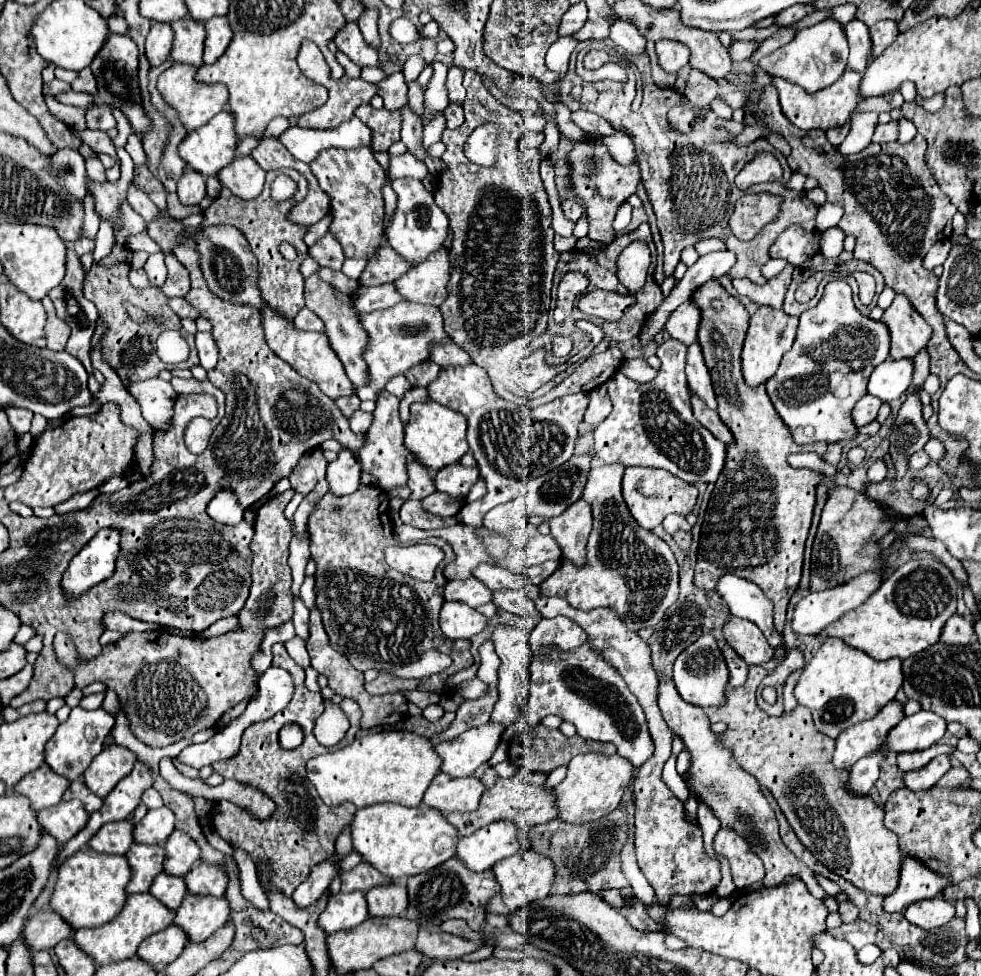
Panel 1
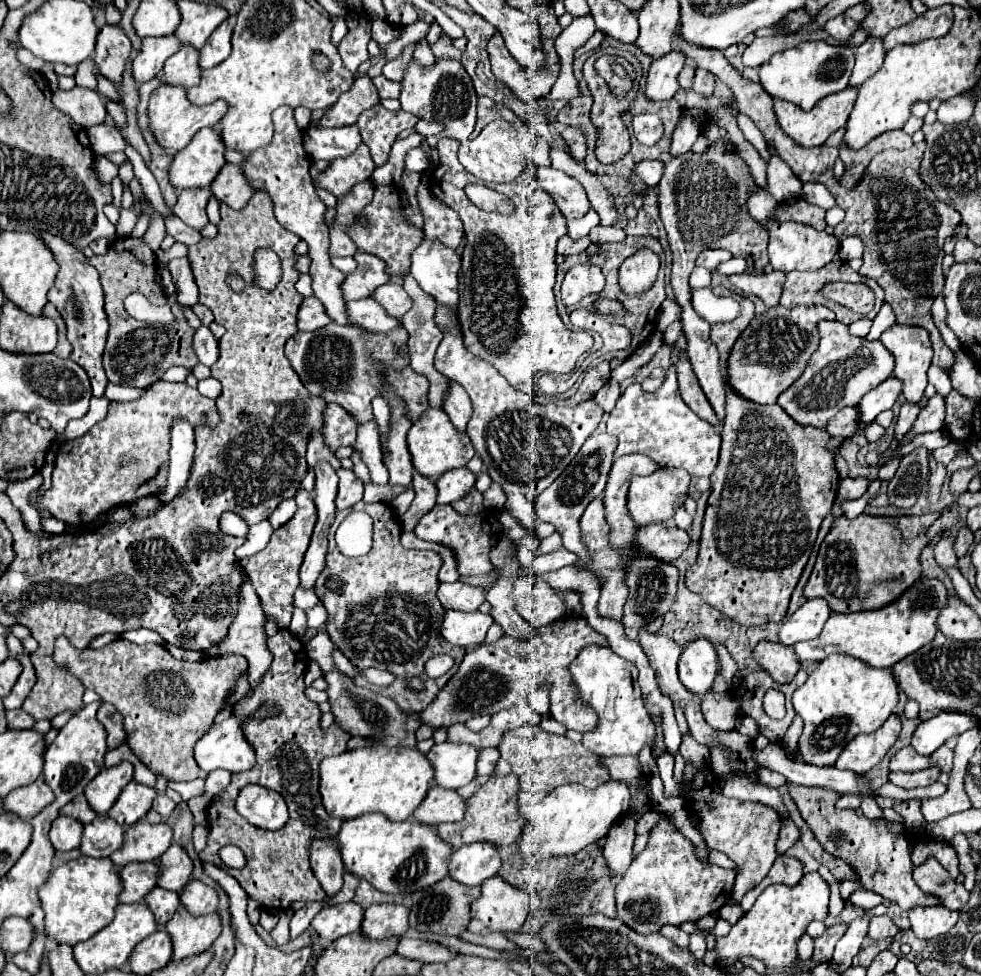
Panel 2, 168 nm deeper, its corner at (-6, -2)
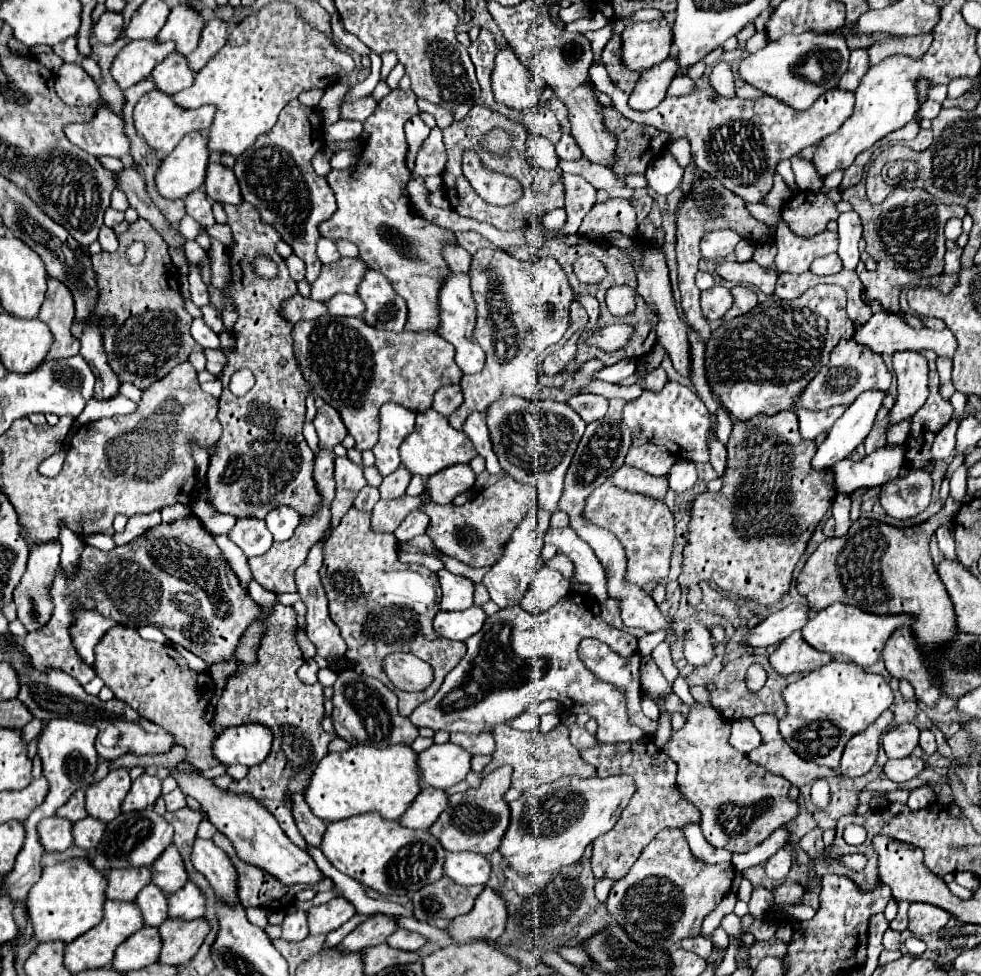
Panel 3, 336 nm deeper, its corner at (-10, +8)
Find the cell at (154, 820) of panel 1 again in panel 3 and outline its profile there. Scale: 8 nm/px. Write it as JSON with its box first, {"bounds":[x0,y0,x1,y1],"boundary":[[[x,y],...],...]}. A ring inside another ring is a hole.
{"bounds":[93,809,173,869],"boundary":[[[145,809],[145,811],[133,811],[133,813],[121,813],[117,819],[113,819],[111,823],[107,823],[107,833],[105,839],[101,843],[101,847],[97,847],[93,863],[97,869],[123,869],[125,865],[129,867],[141,867],[141,865],[153,865],[153,861],[171,845],[173,841],[173,827],[165,821],[165,817],[157,815],[153,809]]]}

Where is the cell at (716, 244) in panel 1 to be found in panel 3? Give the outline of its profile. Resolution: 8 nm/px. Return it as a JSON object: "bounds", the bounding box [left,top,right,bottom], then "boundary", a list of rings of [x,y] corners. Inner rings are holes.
{"bounds":[701,231,741,261],"boundary":[[[713,231],[701,239],[701,255],[717,261],[727,259],[739,241],[741,237],[735,231]]]}

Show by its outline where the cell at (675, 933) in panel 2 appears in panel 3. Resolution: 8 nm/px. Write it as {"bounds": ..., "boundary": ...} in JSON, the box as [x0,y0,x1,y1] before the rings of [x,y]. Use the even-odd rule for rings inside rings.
{"bounds":[681,935,711,959],"boundary":[[[703,935],[683,939],[683,941],[681,941],[681,947],[687,949],[687,951],[693,951],[693,953],[705,957],[705,959],[711,955],[711,939],[707,939],[707,937],[703,937]]]}

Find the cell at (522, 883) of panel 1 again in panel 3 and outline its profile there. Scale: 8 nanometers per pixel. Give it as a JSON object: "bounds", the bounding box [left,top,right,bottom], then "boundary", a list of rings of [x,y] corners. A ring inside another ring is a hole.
{"bounds":[447,887,507,943],"boundary":[[[485,887],[483,893],[477,897],[475,907],[467,915],[453,919],[447,931],[451,933],[455,943],[469,943],[471,939],[497,939],[503,935],[505,927],[507,927],[507,901],[495,889]]]}

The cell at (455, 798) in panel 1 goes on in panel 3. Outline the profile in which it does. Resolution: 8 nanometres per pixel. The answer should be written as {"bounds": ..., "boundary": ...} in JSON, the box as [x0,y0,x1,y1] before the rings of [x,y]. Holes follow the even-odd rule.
{"bounds":[401,787,449,829],"boundary":[[[425,787],[411,807],[401,815],[401,825],[413,829],[429,829],[437,817],[447,809],[449,795],[443,789]]]}

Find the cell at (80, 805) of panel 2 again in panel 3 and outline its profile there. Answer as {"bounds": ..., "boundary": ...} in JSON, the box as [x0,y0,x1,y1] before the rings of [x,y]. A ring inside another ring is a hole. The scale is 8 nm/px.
{"bounds":[57,789,87,821],"boundary":[[[79,789],[75,791],[75,795],[57,811],[57,815],[69,819],[69,821],[79,821],[79,819],[85,819],[87,817],[87,809],[85,809],[85,791]]]}

